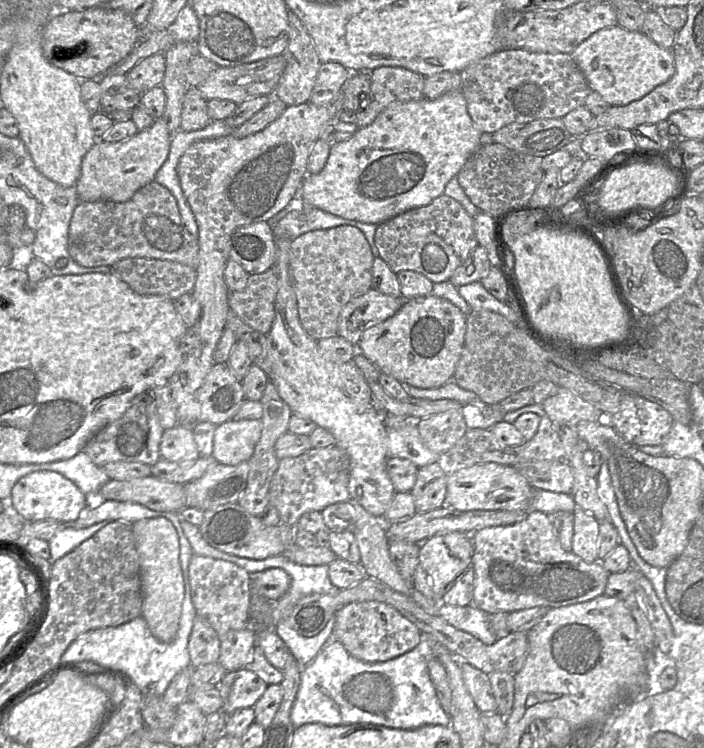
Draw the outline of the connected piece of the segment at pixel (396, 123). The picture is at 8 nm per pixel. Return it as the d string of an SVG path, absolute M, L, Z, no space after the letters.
M461 90L448 91L436 99L392 102L370 125L359 128L347 140L331 144L324 168L304 178L300 198L306 206L345 219L380 224L408 210L426 206L442 195L446 184L481 146L482 133L468 113Z

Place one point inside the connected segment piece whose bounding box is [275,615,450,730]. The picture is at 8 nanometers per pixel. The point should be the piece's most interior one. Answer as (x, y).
(336, 688)

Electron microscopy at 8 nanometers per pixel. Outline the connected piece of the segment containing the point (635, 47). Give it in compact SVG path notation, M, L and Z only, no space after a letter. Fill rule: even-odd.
M619 25L595 32L570 55L591 91L599 93L611 106L625 106L641 99L675 73L672 50L660 47L642 32L629 31Z

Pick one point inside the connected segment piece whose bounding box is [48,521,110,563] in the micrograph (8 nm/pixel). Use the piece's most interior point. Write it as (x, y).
(68, 538)

